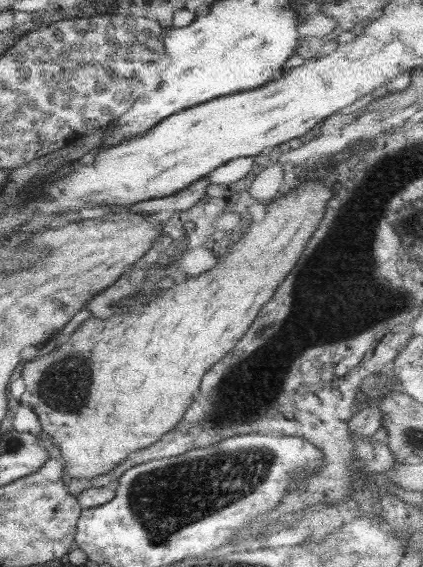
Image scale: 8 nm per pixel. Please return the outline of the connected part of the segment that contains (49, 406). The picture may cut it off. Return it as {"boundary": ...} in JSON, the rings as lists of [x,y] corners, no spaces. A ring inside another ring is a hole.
{"boundary":[[[303,181],[301,185],[293,188],[293,191],[289,191],[287,195],[283,195],[283,197],[275,199],[273,203],[269,203],[265,207],[267,219],[251,221],[247,225],[247,231],[241,235],[241,239],[237,243],[230,245],[231,251],[229,251],[227,257],[219,259],[217,265],[213,269],[209,269],[207,273],[201,273],[197,277],[189,277],[183,283],[175,283],[173,287],[169,287],[167,291],[157,295],[153,301],[145,303],[143,311],[139,311],[139,309],[135,309],[135,305],[131,305],[129,308],[109,317],[95,318],[93,316],[89,320],[83,320],[73,330],[73,333],[68,335],[65,343],[54,346],[50,352],[39,356],[37,359],[22,362],[21,379],[23,379],[24,391],[18,403],[29,408],[37,416],[39,429],[51,437],[51,443],[55,445],[57,453],[61,454],[61,458],[63,458],[65,474],[71,476],[71,478],[83,479],[91,479],[103,475],[111,471],[111,468],[119,465],[123,459],[131,456],[131,453],[155,443],[163,433],[169,432],[169,429],[179,422],[181,415],[185,413],[189,403],[195,396],[193,393],[197,393],[197,387],[199,387],[199,381],[201,381],[203,374],[219,359],[226,357],[231,348],[235,347],[235,344],[239,342],[239,338],[243,336],[244,331],[247,331],[247,328],[254,322],[259,309],[264,303],[267,303],[268,299],[273,297],[277,286],[286,279],[289,269],[297,263],[307,239],[311,237],[311,231],[315,231],[315,227],[319,225],[319,219],[323,217],[323,211],[325,211],[325,203],[329,199],[331,199],[329,186],[325,187],[325,185],[321,185],[316,181]]]}

